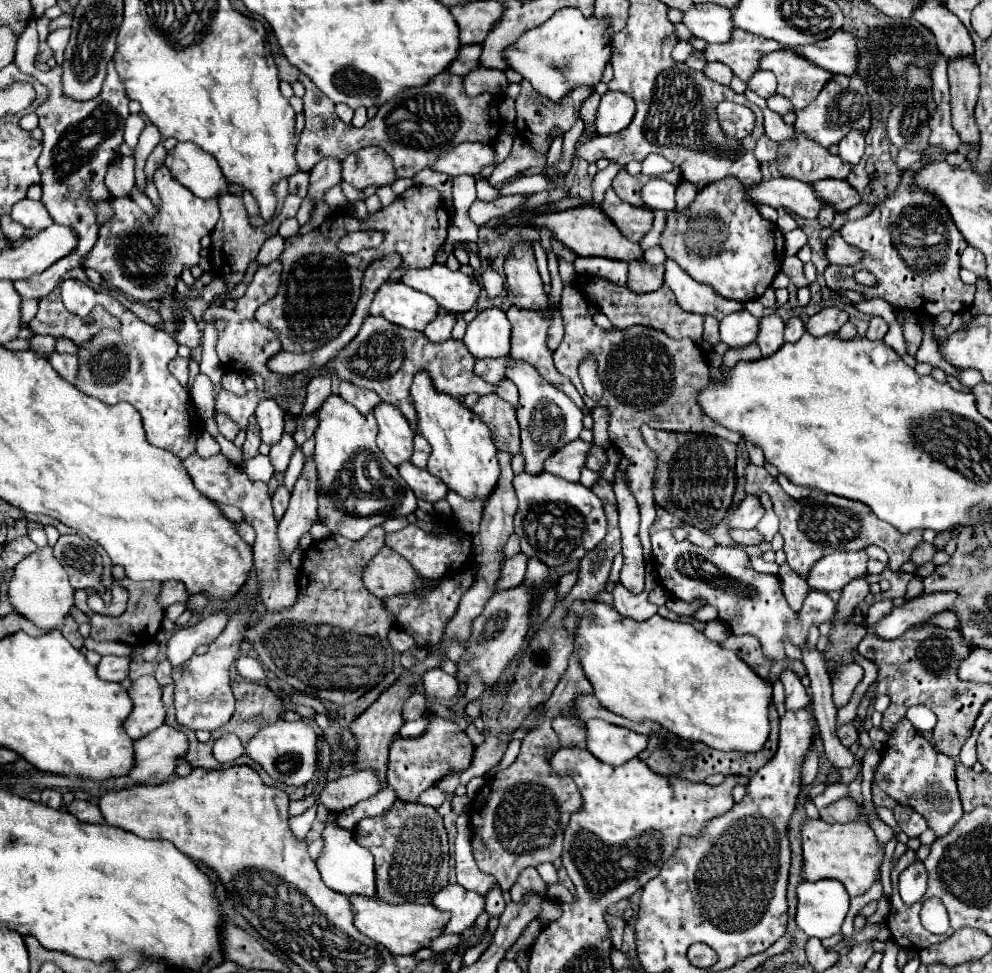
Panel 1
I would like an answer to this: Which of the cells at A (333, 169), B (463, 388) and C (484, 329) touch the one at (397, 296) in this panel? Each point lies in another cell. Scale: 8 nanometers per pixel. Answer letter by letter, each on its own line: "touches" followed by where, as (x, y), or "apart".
A: apart
B: touches (394, 323)
C: apart

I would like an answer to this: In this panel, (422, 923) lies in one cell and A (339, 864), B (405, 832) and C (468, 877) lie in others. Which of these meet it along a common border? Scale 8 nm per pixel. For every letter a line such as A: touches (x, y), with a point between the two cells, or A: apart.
A: touches (361, 894)
B: touches (401, 902)
C: apart

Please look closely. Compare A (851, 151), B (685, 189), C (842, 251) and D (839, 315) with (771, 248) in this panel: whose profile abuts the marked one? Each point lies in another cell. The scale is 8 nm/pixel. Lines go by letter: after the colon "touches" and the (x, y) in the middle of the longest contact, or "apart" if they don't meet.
A: apart
B: touches (690, 203)
C: apart
D: apart

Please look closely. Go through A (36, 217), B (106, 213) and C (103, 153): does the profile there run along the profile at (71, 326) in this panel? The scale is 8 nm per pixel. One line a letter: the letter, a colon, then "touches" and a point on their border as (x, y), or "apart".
A: apart
B: apart
C: touches (49, 293)

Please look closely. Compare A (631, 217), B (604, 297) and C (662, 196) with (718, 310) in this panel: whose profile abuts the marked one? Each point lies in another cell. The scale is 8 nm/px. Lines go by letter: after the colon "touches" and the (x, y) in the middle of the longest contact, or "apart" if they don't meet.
A: apart
B: touches (679, 304)
C: apart

